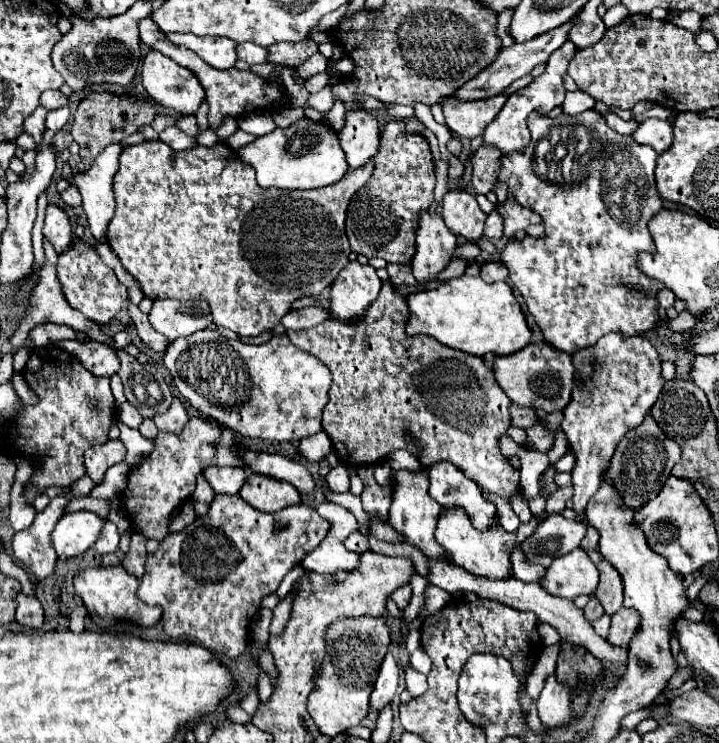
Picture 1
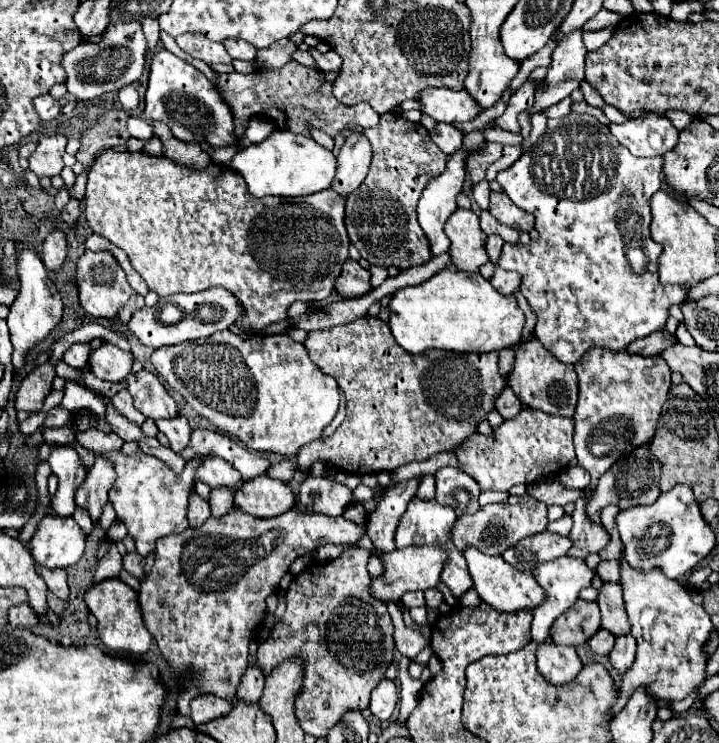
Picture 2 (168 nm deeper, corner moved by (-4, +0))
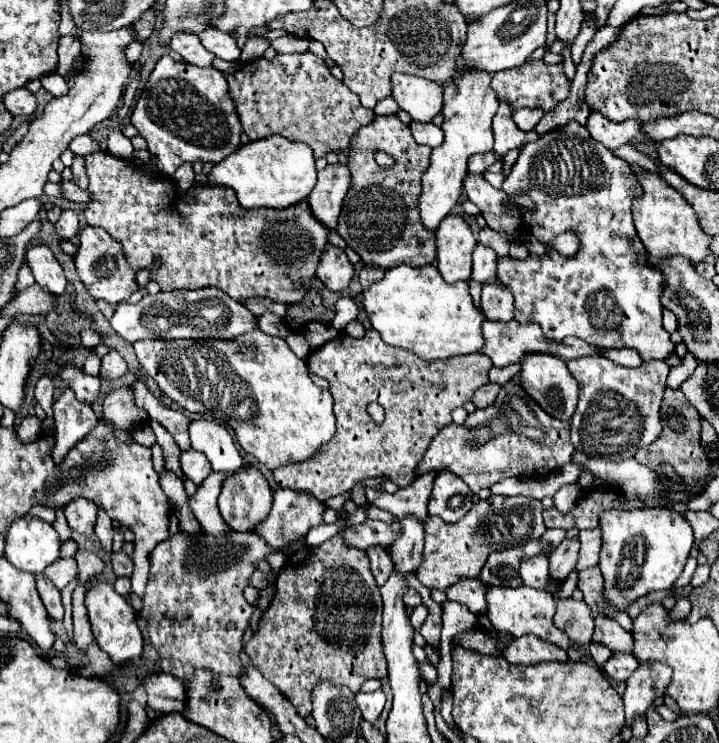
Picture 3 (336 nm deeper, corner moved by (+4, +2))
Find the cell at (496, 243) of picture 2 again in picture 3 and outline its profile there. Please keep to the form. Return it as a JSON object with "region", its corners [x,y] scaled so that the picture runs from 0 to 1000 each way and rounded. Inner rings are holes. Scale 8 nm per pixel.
{"region":[[[665,328],[656,342],[656,377],[687,380],[690,377],[690,339],[673,328]]]}

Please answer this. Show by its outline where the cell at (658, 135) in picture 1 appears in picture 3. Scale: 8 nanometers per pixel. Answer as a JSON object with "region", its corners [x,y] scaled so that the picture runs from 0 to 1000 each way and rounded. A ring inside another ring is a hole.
{"region":[[[823,151],[815,172],[821,175],[823,186],[837,191],[843,199],[857,202],[868,194],[885,194],[885,191],[904,191],[898,180],[893,180],[893,167],[885,162],[871,162],[871,164],[851,164],[840,159],[832,151]]]}

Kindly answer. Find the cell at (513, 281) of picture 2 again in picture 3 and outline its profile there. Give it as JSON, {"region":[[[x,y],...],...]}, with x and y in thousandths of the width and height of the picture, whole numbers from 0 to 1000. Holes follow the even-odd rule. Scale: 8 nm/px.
{"region":[[[670,382],[670,417],[682,431],[715,428],[715,398],[701,382]]]}

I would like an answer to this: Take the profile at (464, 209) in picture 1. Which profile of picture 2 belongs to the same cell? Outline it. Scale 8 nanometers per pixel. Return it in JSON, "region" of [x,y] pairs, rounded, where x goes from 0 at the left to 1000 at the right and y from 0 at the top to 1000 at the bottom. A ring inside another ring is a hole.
{"region":[[[637,280],[618,301],[618,312],[626,323],[629,358],[645,366],[665,366],[676,355],[676,315],[668,307],[665,291],[656,283]]]}

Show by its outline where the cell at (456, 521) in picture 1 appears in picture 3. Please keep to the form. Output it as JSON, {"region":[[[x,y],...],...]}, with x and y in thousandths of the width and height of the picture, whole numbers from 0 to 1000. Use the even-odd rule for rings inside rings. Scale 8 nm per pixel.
{"region":[[[676,789],[676,810],[679,810],[679,832],[690,848],[701,848],[709,853],[743,853],[754,861],[762,861],[784,875],[790,875],[790,856],[776,848],[768,837],[773,824],[773,808],[768,799],[757,794],[743,794],[734,789],[723,791],[701,791],[701,789]]]}

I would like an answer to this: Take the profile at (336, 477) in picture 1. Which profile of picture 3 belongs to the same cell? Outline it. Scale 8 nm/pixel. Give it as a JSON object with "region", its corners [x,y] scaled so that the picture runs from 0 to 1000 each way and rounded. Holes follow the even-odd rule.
{"region":[[[387,657],[373,697],[362,703],[353,716],[359,716],[378,738],[395,738],[401,729],[423,724],[431,711],[448,705],[451,686],[453,678],[442,676],[442,670]]]}

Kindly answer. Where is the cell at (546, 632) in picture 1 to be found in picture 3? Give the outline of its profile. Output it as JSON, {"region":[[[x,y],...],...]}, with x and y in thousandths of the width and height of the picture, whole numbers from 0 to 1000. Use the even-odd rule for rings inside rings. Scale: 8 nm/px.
{"region":[[[779,805],[773,808],[771,840],[790,853],[796,867],[818,867],[823,861],[826,829],[812,808]]]}

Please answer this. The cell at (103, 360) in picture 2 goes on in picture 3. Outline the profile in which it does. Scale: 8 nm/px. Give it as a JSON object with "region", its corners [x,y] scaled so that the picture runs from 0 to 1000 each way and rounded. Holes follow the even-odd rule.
{"region":[[[153,471],[153,474],[142,482],[139,506],[142,506],[142,509],[150,509],[150,511],[159,511],[159,509],[167,509],[172,501],[175,501],[175,487],[172,487],[172,482],[170,482],[161,471]]]}

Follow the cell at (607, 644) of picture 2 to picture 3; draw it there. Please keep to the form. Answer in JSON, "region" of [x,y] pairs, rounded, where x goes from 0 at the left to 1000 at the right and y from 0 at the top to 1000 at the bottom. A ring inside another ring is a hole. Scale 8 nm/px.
{"region":[[[821,864],[821,880],[832,896],[840,896],[843,888],[851,883],[851,878],[843,875],[843,869],[832,869],[832,864]]]}

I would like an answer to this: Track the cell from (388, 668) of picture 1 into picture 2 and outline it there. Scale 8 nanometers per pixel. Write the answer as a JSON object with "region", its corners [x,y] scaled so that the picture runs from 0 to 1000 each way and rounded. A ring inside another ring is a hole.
{"region":[[[534,913],[531,921],[526,921],[526,926],[517,931],[512,953],[529,972],[537,972],[545,964],[551,945],[554,945],[554,926],[548,918]]]}

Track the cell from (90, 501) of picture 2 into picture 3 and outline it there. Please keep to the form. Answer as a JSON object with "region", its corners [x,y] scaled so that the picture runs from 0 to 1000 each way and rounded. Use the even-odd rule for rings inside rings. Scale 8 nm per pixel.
{"region":[[[103,670],[97,678],[89,681],[89,692],[92,692],[97,711],[103,711],[106,716],[111,716],[117,721],[131,719],[134,686],[136,684],[122,670]]]}

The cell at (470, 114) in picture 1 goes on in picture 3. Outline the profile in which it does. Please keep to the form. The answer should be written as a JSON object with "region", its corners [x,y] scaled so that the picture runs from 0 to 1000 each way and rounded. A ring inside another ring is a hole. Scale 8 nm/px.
{"region":[[[570,100],[545,102],[545,132],[576,164],[601,164],[615,151],[618,118],[601,108]]]}

